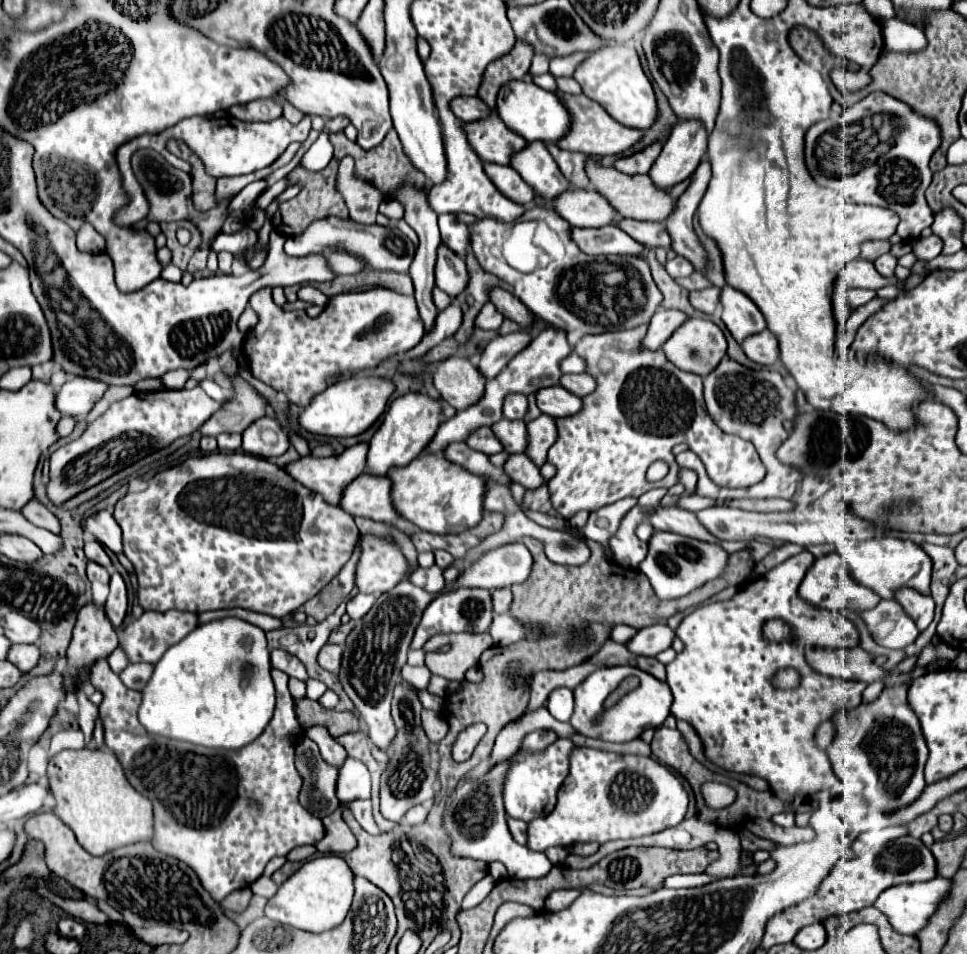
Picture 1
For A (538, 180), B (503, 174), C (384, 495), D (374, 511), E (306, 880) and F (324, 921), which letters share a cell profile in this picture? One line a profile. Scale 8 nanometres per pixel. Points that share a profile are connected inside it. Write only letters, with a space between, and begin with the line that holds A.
A
B
C D
E F

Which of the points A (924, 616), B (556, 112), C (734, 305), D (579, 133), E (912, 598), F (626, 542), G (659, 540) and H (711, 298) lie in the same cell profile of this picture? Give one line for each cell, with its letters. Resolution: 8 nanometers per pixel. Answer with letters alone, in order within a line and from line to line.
A E
B
C
D
F
G
H

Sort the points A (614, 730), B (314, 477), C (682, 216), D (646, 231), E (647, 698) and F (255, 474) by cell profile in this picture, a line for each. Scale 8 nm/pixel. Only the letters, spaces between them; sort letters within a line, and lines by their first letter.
A E
B
C
D
F

